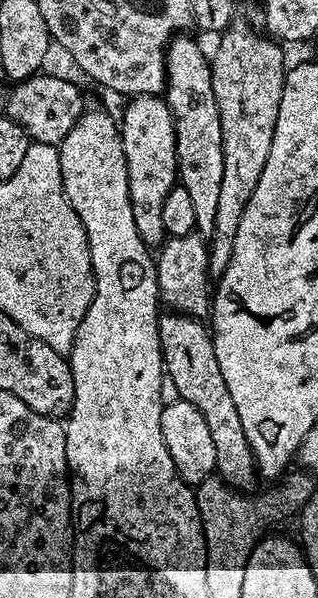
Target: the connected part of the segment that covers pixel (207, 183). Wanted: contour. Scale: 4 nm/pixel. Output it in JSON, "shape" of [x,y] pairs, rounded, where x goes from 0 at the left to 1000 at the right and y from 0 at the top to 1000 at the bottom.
{"shape":[[[563,57],[535,69],[535,75],[522,79],[522,151],[516,156],[522,176],[535,179],[535,189],[547,199],[547,222],[553,224],[553,247],[560,251],[560,299],[566,311],[579,318],[591,318],[604,336],[610,356],[616,356],[613,383],[626,395],[638,398],[670,396],[673,380],[679,378],[679,349],[686,333],[692,333],[692,304],[704,304],[704,244],[698,242],[698,219],[692,217],[692,177],[679,177],[679,157],[667,157],[667,117],[651,89],[635,89],[635,80],[616,69],[597,62],[597,57]]]}

